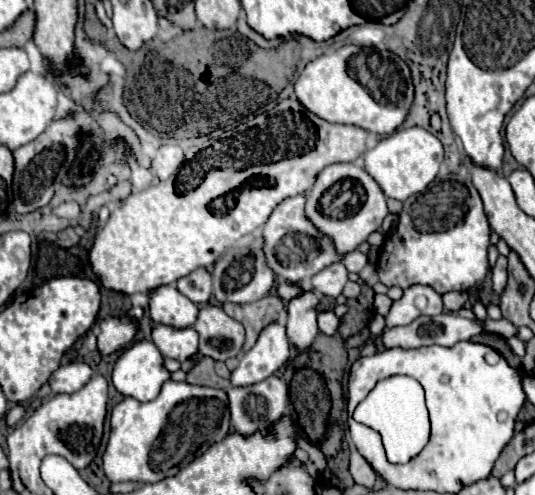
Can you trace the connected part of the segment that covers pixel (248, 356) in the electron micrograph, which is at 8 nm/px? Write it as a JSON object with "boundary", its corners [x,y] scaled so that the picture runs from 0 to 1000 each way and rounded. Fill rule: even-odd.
{"boundary":[[[520,646],[486,671],[479,695],[449,723],[445,743],[430,756],[434,780],[471,780],[508,760],[538,731],[542,695],[531,655]]]}

